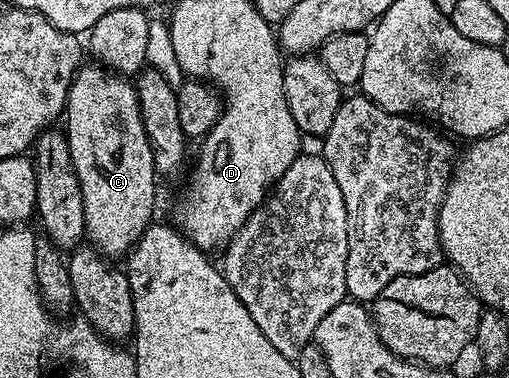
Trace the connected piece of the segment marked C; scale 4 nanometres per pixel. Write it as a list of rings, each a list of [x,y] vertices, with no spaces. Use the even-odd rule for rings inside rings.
[[[99,63],[81,64],[76,70],[76,77],[70,83],[70,91],[68,92],[68,104],[66,106],[66,118],[68,117],[68,129],[66,128],[66,136],[68,138],[68,146],[70,147],[70,159],[74,171],[80,180],[82,187],[82,211],[86,215],[86,227],[84,232],[87,240],[91,242],[95,248],[99,249],[105,257],[109,259],[123,258],[125,254],[131,250],[136,241],[142,234],[147,231],[149,225],[153,224],[154,217],[152,212],[156,209],[156,182],[158,176],[156,174],[154,155],[152,154],[150,143],[147,141],[146,128],[143,127],[142,115],[140,114],[138,95],[136,94],[135,84],[127,76],[114,73],[110,69],[105,69]]]

